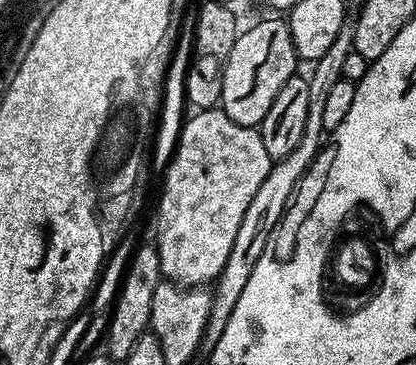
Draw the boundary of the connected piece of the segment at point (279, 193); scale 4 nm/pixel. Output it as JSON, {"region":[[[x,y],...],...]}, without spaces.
{"region":[[[344,27],[337,33],[333,45],[325,53],[321,53],[319,59],[314,60],[315,67],[309,74],[307,85],[309,89],[309,117],[305,121],[305,133],[293,149],[285,158],[272,162],[271,171],[261,181],[261,189],[257,189],[253,201],[249,201],[249,209],[245,209],[245,217],[241,217],[241,229],[237,229],[237,241],[233,241],[233,250],[229,252],[229,261],[225,261],[225,269],[213,284],[213,294],[211,297],[211,312],[207,328],[203,334],[203,347],[210,349],[225,333],[225,325],[229,325],[229,317],[237,305],[237,297],[241,297],[245,285],[249,285],[249,277],[253,274],[253,269],[257,269],[257,261],[271,246],[271,237],[279,230],[279,222],[283,220],[283,214],[287,211],[287,204],[291,202],[295,188],[299,186],[303,175],[310,169],[321,151],[319,138],[325,135],[323,130],[323,114],[325,113],[325,97],[329,97],[329,89],[337,85],[337,81],[343,78],[345,67],[345,57],[349,57],[351,50],[354,50],[353,29]]]}

